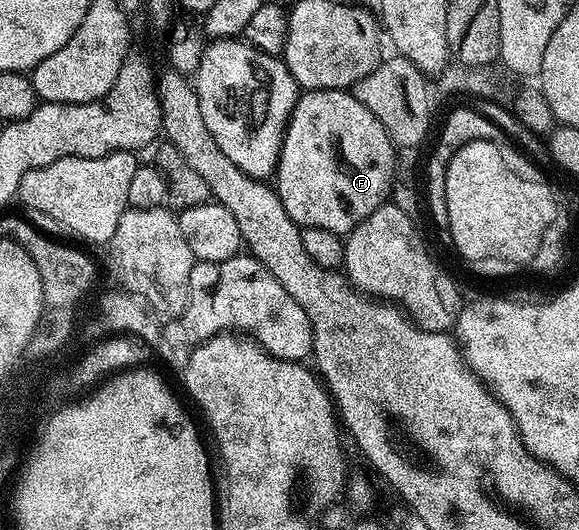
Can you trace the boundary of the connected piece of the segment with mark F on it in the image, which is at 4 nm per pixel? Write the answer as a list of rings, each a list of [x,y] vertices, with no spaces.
[[[351,90],[304,91],[297,98],[292,115],[289,116],[288,124],[284,128],[284,143],[280,146],[280,159],[276,162],[276,170],[274,172],[276,196],[282,201],[282,205],[286,209],[288,216],[300,228],[330,229],[330,233],[338,233],[341,237],[344,237],[347,236],[348,232],[353,231],[362,221],[366,221],[366,217],[370,217],[370,213],[374,213],[384,206],[392,190],[392,177],[396,173],[397,162],[397,148],[394,146],[392,138],[386,133],[386,129],[382,129],[382,121],[378,121],[378,117],[374,117],[374,113],[370,113],[370,109],[366,109],[366,105],[362,105],[362,101],[354,98]]]

